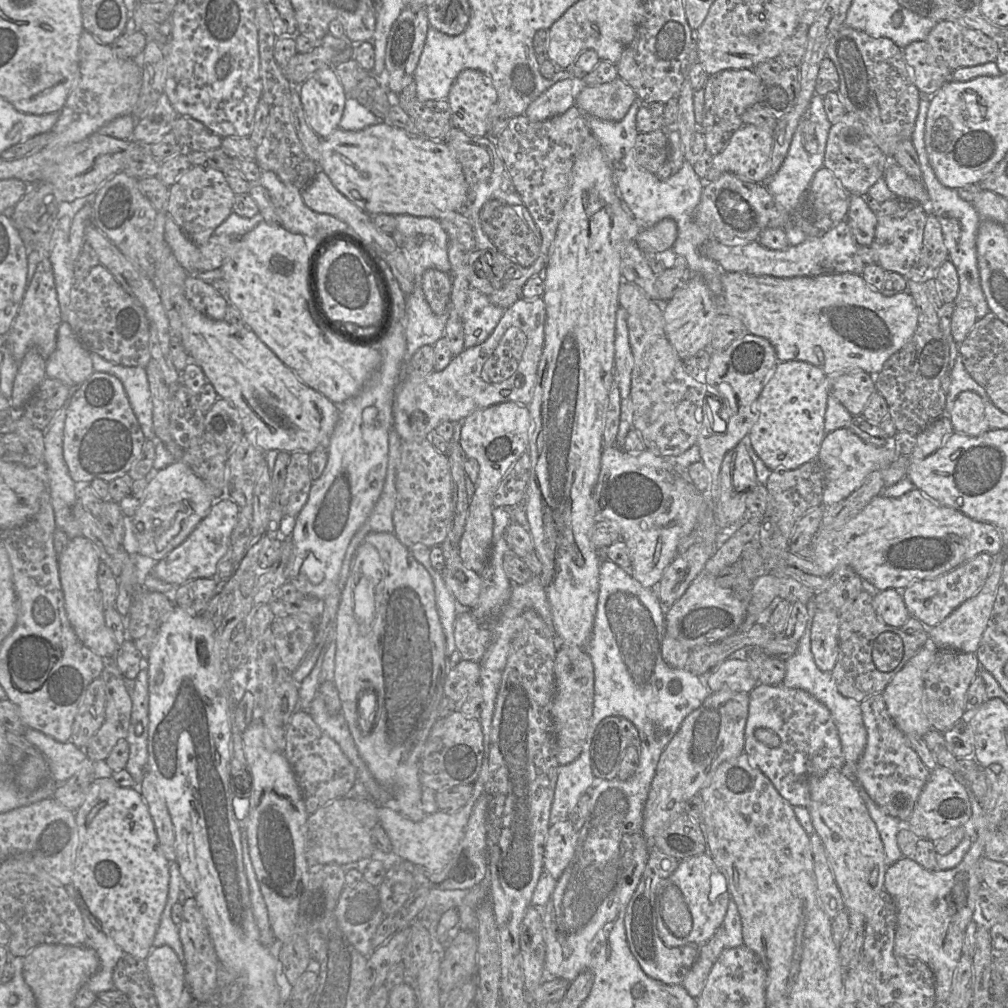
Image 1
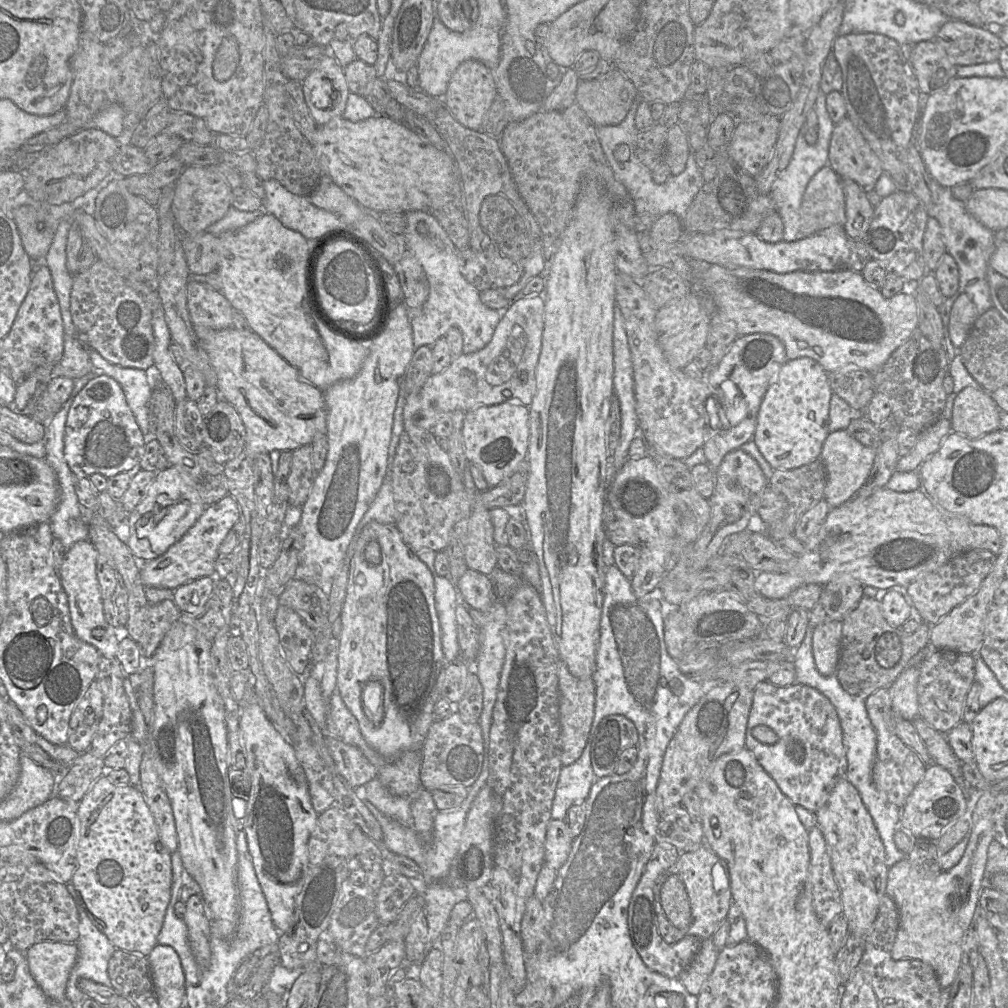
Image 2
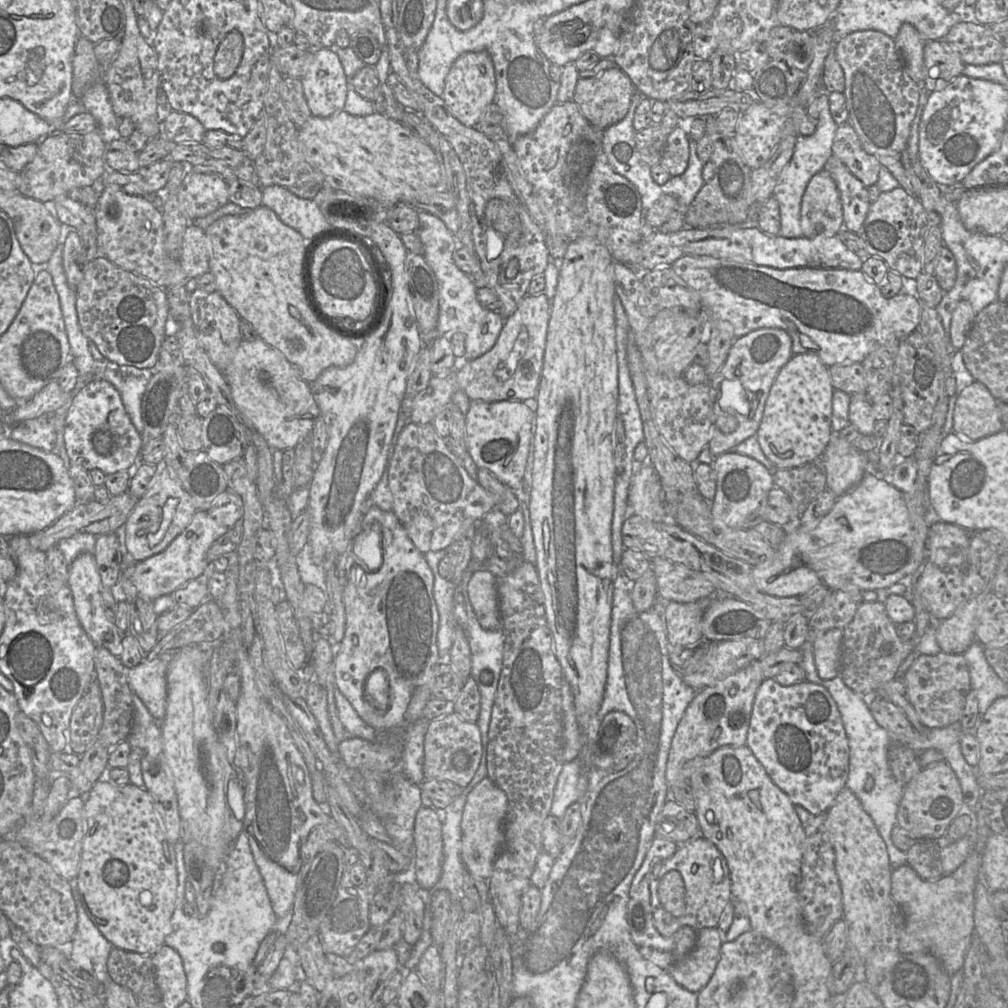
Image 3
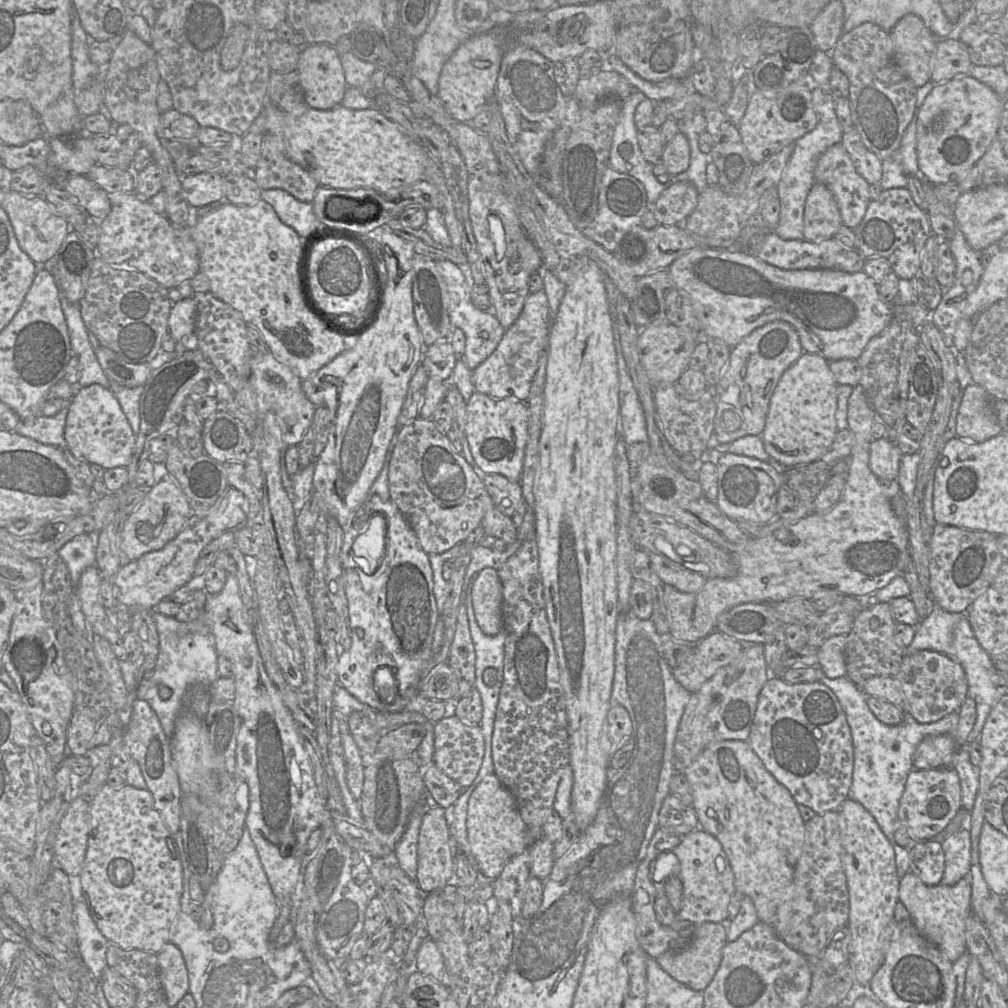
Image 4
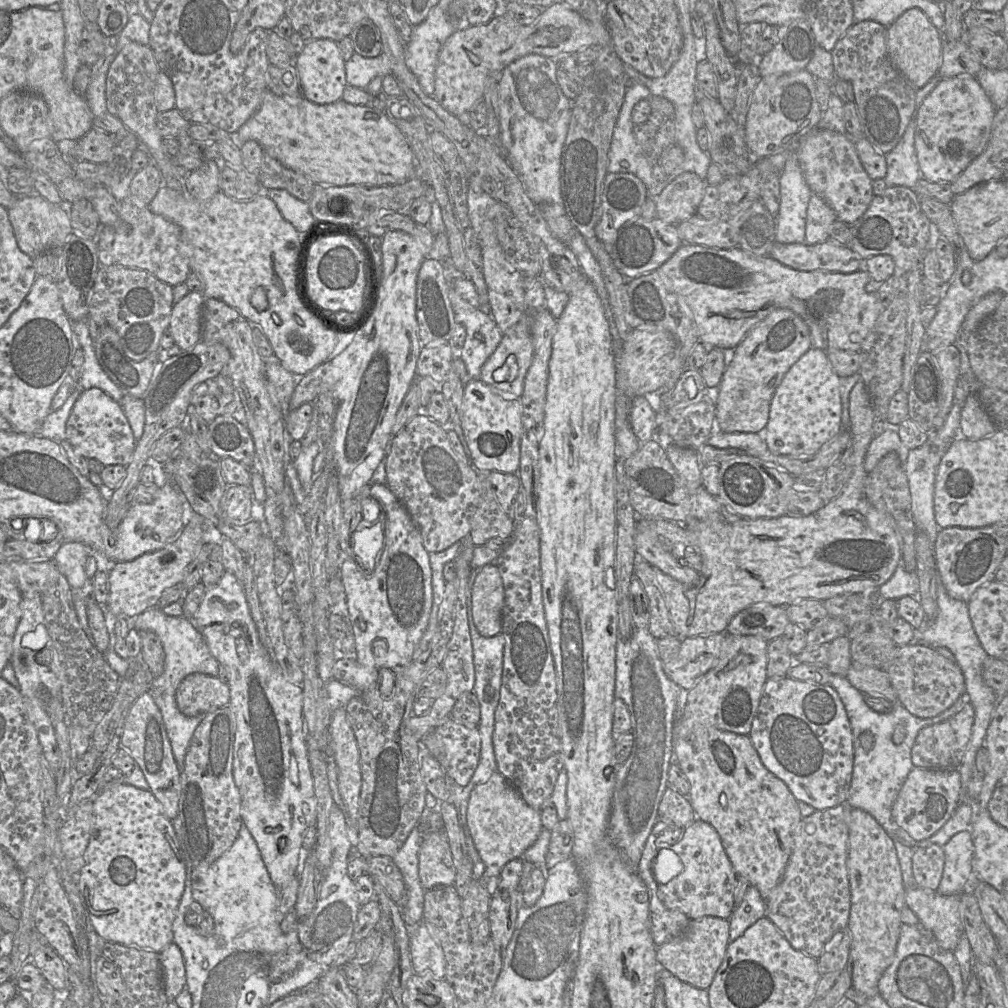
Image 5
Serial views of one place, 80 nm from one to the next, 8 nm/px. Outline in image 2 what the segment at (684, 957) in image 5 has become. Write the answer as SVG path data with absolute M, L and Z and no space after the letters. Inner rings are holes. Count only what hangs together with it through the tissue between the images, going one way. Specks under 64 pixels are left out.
M712 938L702 940L695 958L679 976L680 981L690 994L695 996L700 994L714 969L719 951Z

